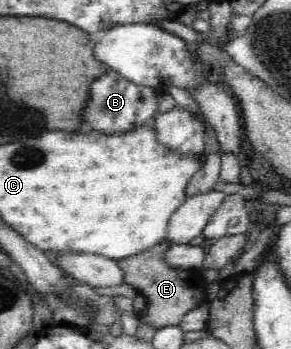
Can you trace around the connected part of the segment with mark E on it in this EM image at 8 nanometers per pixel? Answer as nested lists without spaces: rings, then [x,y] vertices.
[[[163,240],[137,255],[116,261],[123,272],[124,283],[133,285],[138,294],[147,300],[146,308],[139,315],[140,321],[156,330],[167,326],[179,326],[182,317],[192,307],[199,306],[205,300],[204,283],[191,285],[179,268],[173,268],[165,262],[163,255],[169,247],[170,244]]]

